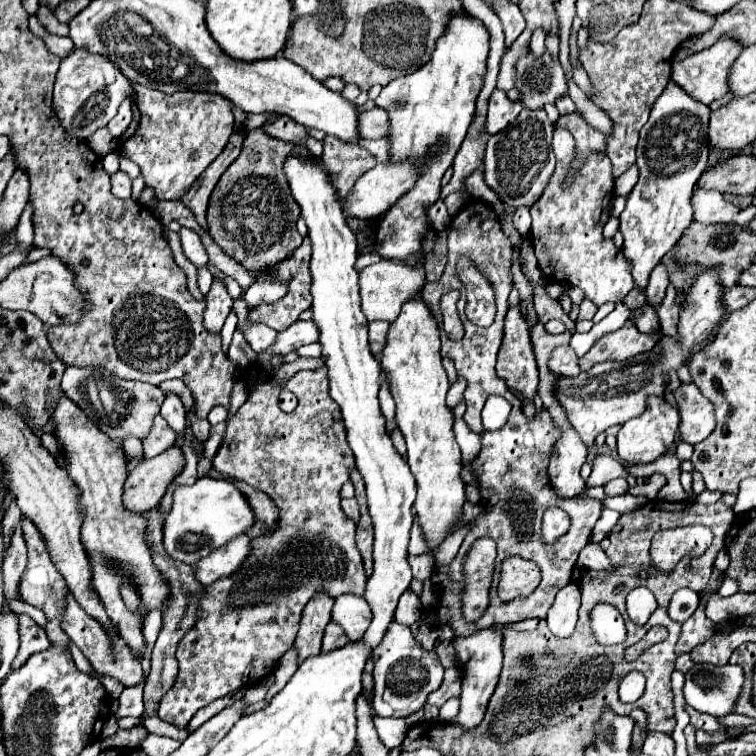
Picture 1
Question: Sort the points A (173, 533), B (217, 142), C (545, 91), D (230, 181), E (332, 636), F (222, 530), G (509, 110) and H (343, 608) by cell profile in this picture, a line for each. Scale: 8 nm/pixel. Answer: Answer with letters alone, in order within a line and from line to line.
A F
B
C
D
E
G
H

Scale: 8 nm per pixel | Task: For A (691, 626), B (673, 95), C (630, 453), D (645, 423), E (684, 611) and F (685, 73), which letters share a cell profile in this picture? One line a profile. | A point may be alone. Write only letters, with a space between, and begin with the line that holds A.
A
B
C D
E
F

